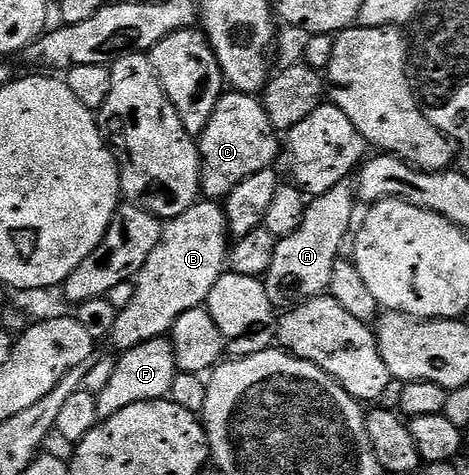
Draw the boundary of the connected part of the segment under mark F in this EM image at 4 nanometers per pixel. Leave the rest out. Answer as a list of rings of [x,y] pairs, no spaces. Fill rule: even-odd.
[[[168,337],[147,340],[146,343],[124,351],[115,361],[115,372],[111,372],[107,388],[96,391],[98,419],[115,416],[115,412],[123,412],[123,408],[131,408],[131,404],[168,399],[172,392],[172,382],[178,373],[175,348]]]

